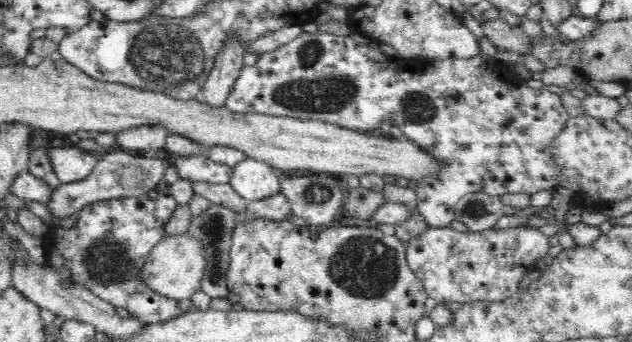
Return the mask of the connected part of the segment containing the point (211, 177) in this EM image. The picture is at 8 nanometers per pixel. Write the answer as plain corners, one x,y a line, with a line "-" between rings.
189,155
171,157
170,165
183,180
191,183
227,183
231,168
211,163
207,156

